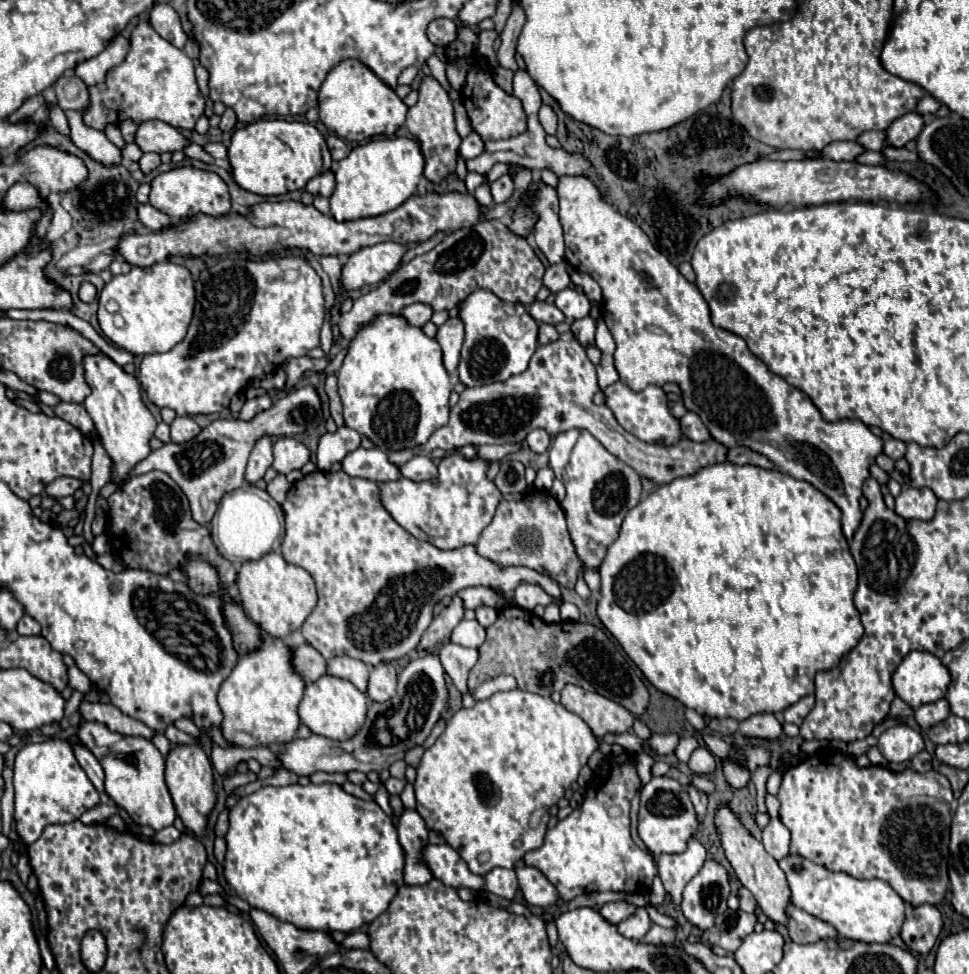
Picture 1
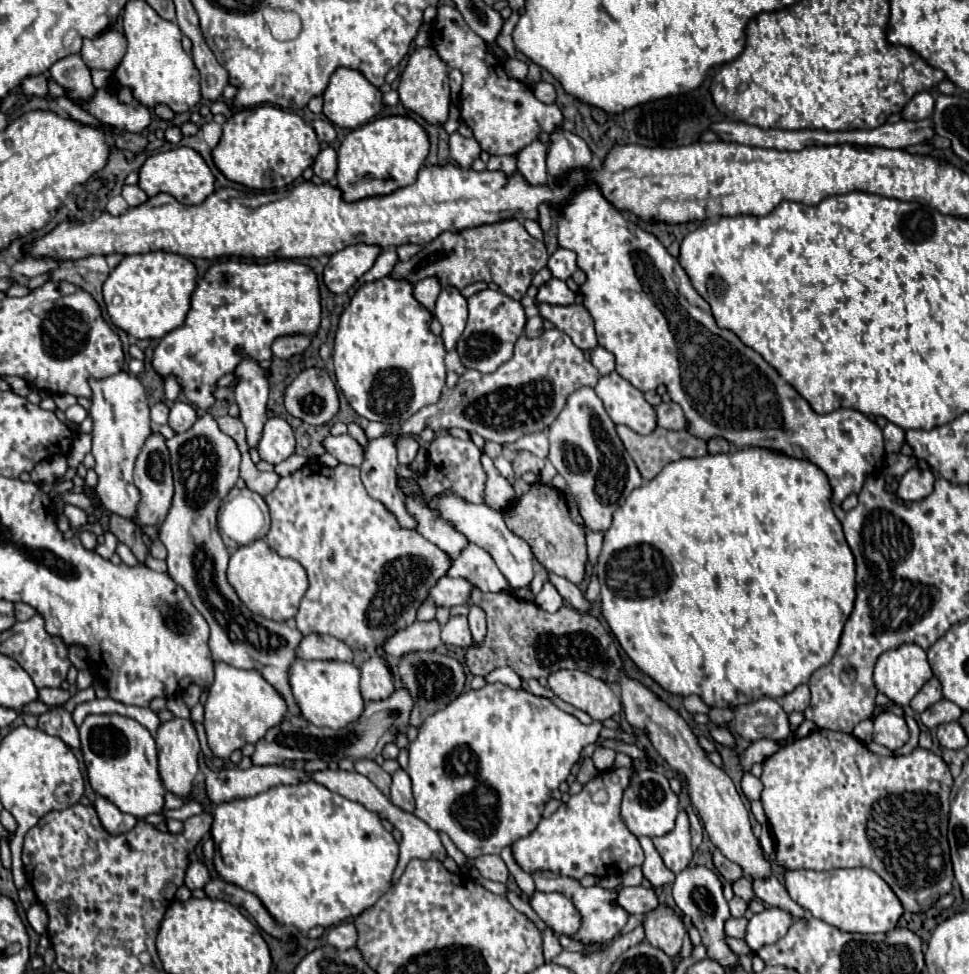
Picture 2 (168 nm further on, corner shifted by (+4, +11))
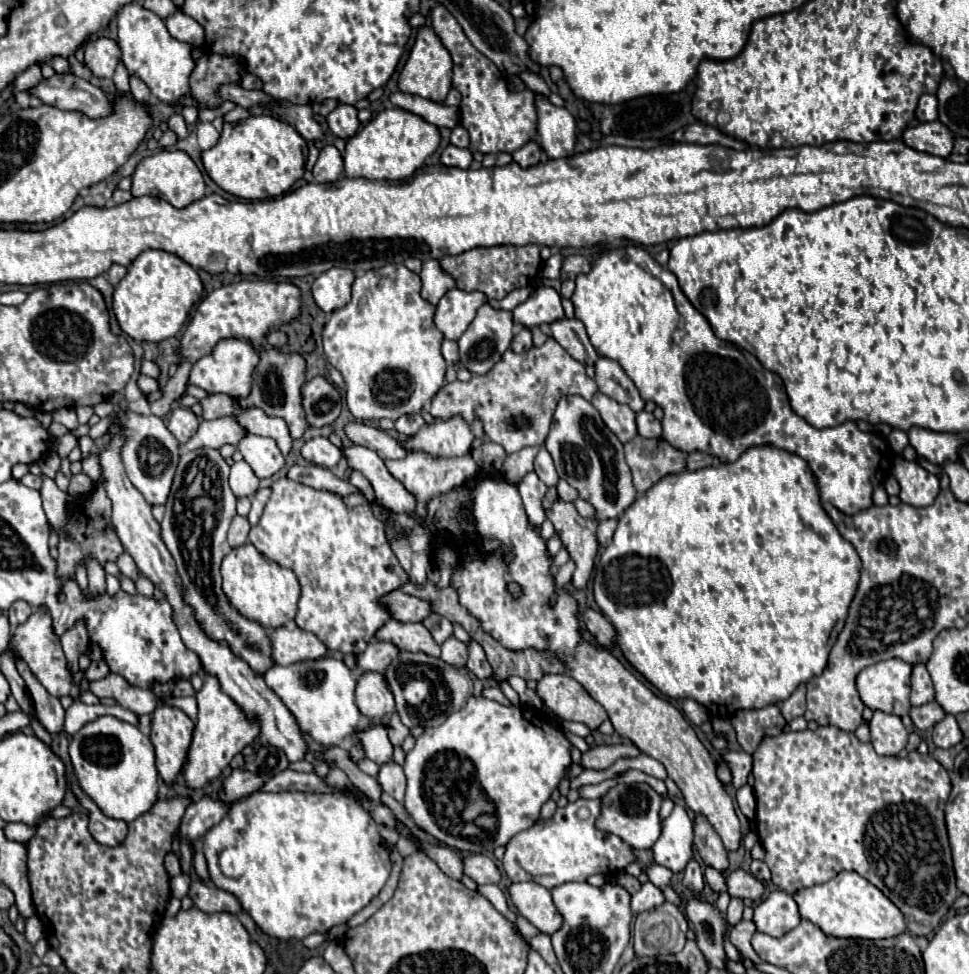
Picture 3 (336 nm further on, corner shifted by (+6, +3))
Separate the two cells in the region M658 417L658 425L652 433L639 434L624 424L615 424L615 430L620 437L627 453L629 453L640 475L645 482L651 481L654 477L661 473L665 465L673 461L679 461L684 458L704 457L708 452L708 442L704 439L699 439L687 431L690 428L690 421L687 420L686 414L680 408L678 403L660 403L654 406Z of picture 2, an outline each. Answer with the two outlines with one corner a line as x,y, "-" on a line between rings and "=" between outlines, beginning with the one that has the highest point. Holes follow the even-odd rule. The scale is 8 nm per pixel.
662,402
660,405
654,406
654,409
658,417
658,425
663,429
677,431
690,428
690,421
687,420
686,414
678,403
=
617,423
615,424
615,430
645,482
654,479
654,477
658,476
658,473
661,473
665,465
673,461
679,461
679,459
684,458
704,457
706,454
709,454
708,442
695,437
687,430
673,431
659,426
652,433
639,434
635,433
627,425

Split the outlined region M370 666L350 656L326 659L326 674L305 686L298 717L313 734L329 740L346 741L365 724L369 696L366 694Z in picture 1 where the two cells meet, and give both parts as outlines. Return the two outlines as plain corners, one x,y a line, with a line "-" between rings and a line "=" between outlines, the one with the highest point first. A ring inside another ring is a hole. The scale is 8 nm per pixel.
333,656
326,659
326,674
343,678
366,693
370,666
350,656
=
325,674
305,686
303,698
298,706
298,717
313,734
329,740
346,741
358,733
365,724
369,696
343,678

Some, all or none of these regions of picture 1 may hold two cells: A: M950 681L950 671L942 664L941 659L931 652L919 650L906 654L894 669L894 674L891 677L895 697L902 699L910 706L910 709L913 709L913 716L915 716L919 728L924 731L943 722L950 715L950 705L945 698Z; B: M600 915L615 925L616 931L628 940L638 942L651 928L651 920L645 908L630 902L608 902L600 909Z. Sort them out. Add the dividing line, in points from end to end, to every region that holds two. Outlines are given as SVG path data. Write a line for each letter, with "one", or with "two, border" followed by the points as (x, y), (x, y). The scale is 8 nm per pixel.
A: two, border (944, 697), (929, 701), (913, 709)
B: two, border (638, 907), (628, 918), (614, 924)

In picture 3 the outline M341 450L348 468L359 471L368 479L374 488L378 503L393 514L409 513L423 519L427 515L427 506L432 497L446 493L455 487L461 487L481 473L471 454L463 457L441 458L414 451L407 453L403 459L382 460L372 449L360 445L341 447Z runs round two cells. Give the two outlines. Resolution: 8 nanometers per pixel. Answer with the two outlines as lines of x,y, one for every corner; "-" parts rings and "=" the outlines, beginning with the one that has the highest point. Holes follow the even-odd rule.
360,445
341,447
342,455
348,463
348,468
355,469
368,479
376,493
376,501
382,504
393,514
413,514
416,509
416,499
408,490
388,472
385,460
380,456
=
414,451
407,453
403,459
385,460
385,465
392,477
400,481
408,493
416,499
417,507
413,514
423,519
427,515
427,506
432,497
446,493
455,487
461,487
481,473
471,454
463,455
463,457
441,458

